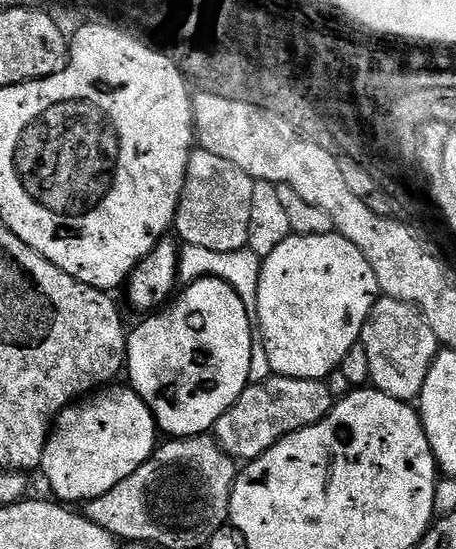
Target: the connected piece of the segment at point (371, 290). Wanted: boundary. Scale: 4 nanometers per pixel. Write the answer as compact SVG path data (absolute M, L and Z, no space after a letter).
M334 232L306 238L302 234L293 234L283 240L283 244L261 263L255 315L259 323L259 340L267 348L267 360L271 360L273 374L283 378L328 379L328 374L340 367L343 356L360 343L361 330L378 297L371 264L367 264L363 252L342 234Z

